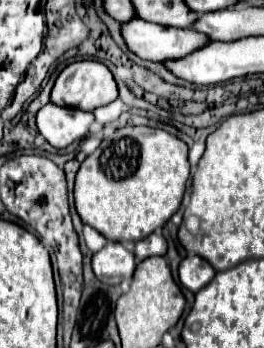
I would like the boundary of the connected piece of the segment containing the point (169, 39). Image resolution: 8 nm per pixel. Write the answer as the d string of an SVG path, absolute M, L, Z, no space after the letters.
M139 17L121 23L121 35L127 47L145 61L179 59L203 47L209 41L205 35L197 31L163 27L157 23L143 21Z

